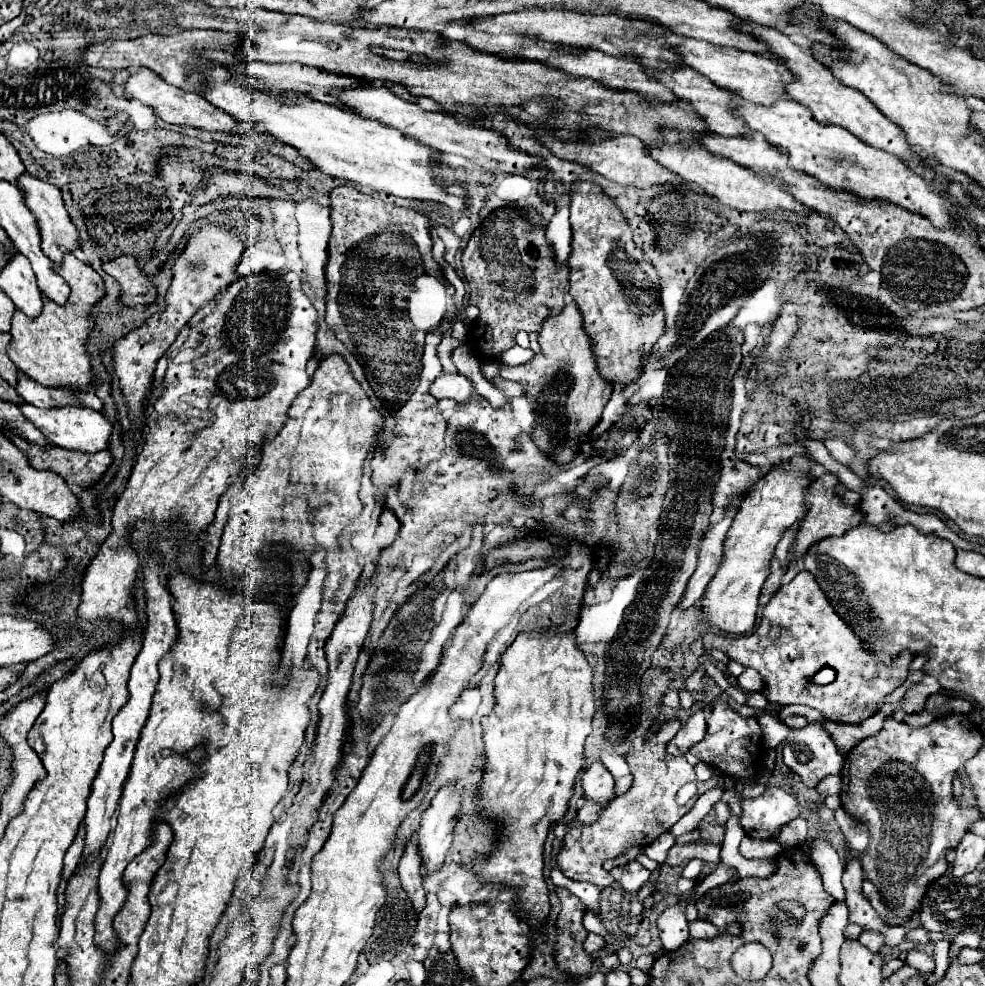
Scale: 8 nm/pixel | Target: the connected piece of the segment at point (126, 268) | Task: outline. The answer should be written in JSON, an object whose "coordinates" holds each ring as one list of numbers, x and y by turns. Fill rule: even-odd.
{"coordinates":[[119,256,115,260,103,262,103,270,119,282,123,306,151,304,155,300,157,292,149,278,139,270,135,256]]}

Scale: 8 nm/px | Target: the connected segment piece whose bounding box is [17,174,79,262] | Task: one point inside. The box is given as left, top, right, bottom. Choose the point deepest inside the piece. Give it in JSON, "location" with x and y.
{"location":[58,235]}

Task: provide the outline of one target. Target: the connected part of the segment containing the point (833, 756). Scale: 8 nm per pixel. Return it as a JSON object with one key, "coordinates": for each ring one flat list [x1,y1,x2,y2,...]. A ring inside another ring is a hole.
{"coordinates":[[807,724,801,730,789,732,789,742,783,748,783,762,801,776,805,786,815,788,825,776,841,772,843,756,819,724]]}

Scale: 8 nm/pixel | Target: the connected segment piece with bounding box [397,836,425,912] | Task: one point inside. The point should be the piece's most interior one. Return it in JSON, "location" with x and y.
{"location":[409,868]}

